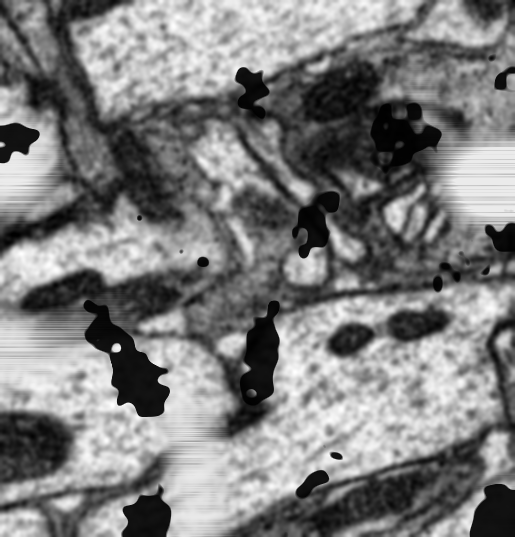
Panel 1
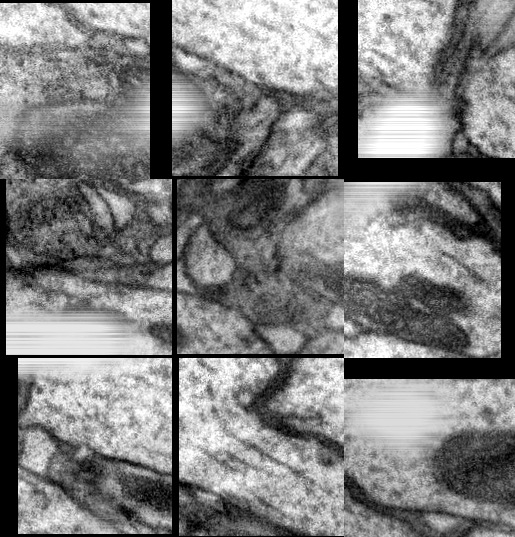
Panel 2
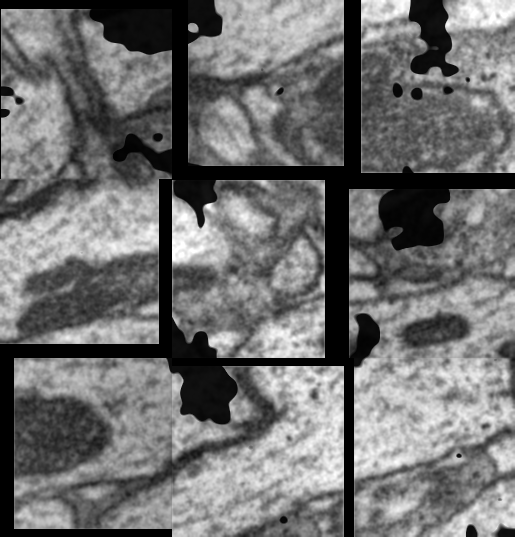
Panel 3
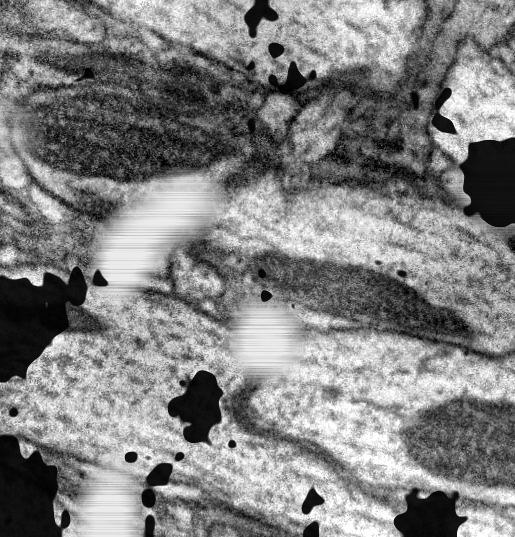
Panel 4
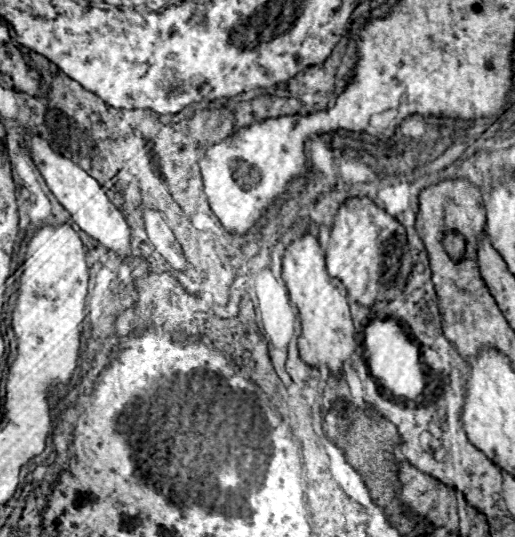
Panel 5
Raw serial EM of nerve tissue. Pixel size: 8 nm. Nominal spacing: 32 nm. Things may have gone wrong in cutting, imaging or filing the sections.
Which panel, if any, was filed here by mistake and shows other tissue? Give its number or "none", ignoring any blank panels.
5

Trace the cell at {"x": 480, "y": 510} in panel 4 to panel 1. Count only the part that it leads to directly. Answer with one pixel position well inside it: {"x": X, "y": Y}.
{"x": 18, "y": 536}

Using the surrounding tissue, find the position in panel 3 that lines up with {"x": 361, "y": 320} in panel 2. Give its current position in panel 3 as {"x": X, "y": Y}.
{"x": 125, "y": 303}

